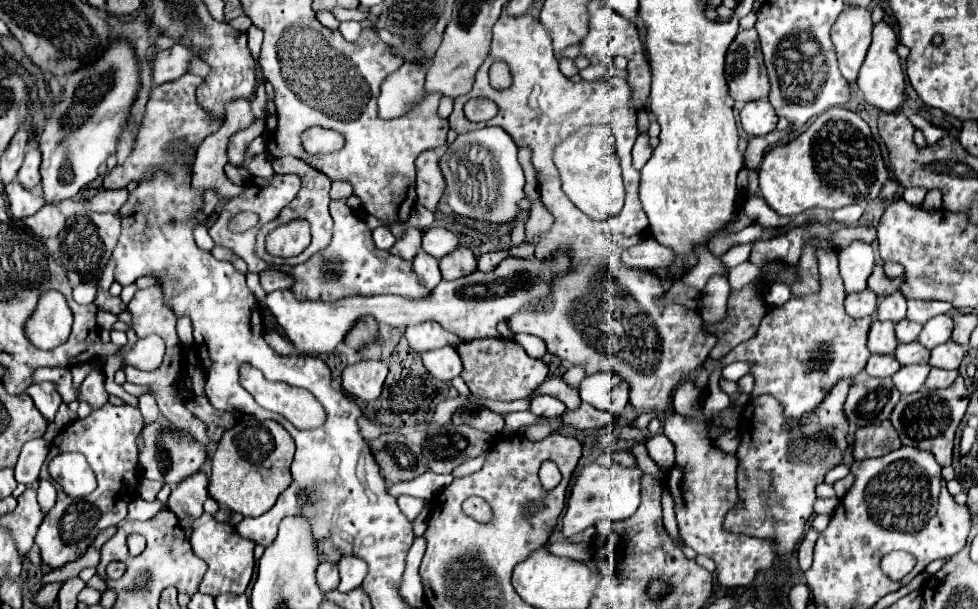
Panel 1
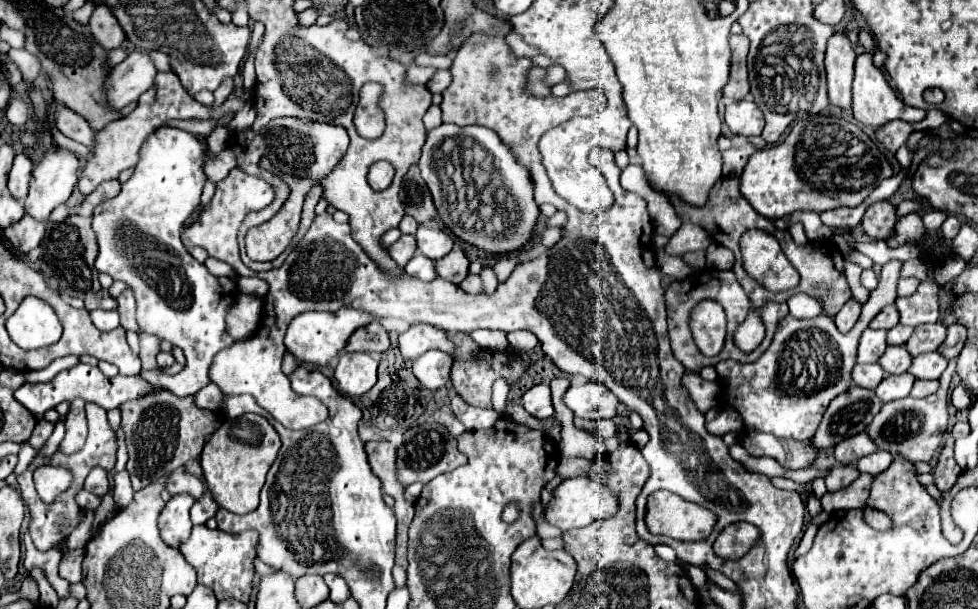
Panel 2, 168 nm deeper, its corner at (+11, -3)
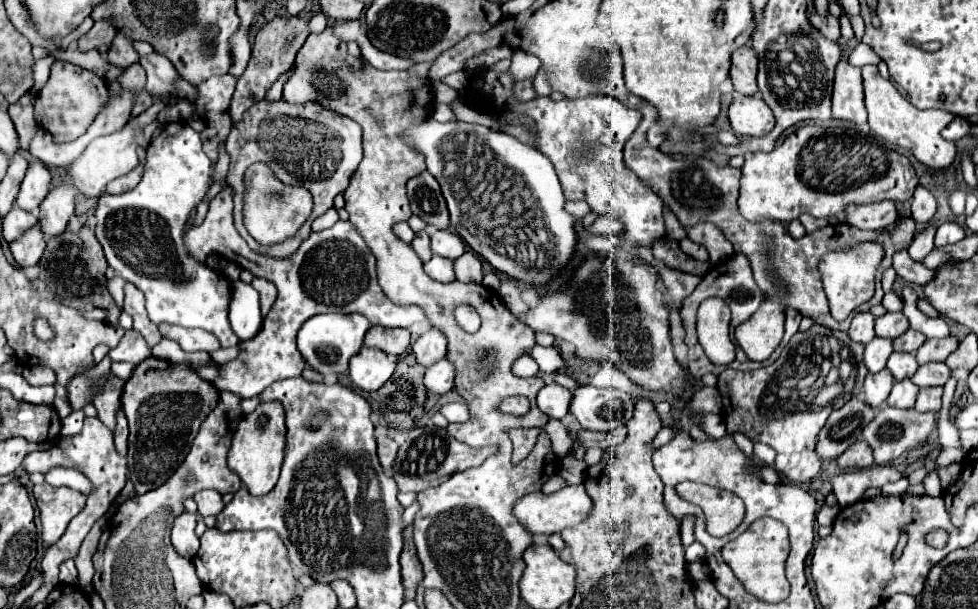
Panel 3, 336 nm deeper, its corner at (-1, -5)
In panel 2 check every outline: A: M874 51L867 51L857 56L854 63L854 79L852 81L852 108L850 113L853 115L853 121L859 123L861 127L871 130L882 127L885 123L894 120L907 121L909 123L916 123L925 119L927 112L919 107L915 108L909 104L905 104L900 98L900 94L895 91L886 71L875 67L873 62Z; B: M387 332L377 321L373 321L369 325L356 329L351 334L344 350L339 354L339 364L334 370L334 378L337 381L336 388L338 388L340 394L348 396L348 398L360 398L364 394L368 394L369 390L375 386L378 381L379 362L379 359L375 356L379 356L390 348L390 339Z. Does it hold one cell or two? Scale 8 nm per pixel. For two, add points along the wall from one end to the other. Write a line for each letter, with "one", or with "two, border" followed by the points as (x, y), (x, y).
A: one
B: two, border (343, 351), (368, 352), (375, 355)

